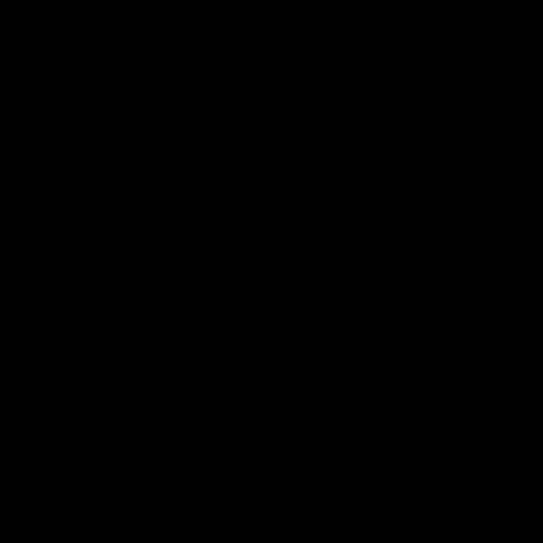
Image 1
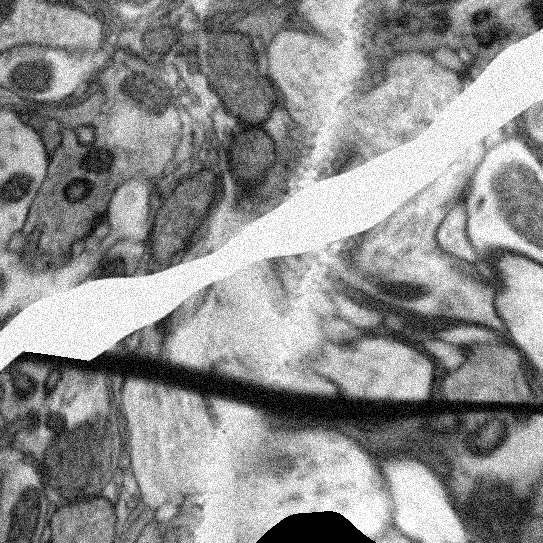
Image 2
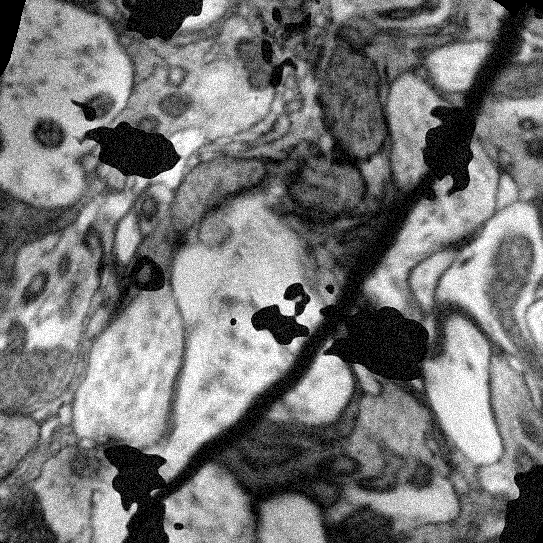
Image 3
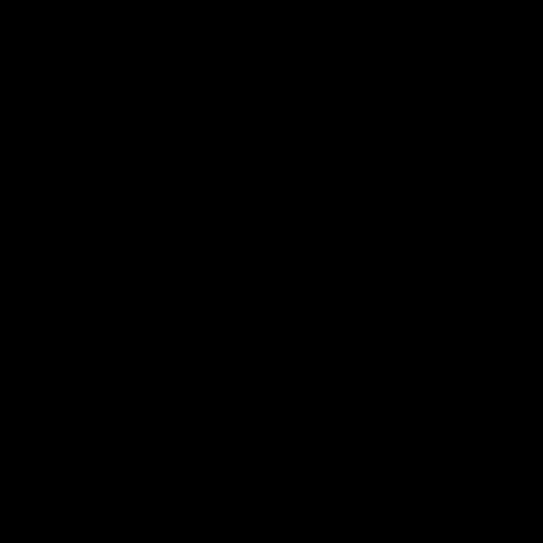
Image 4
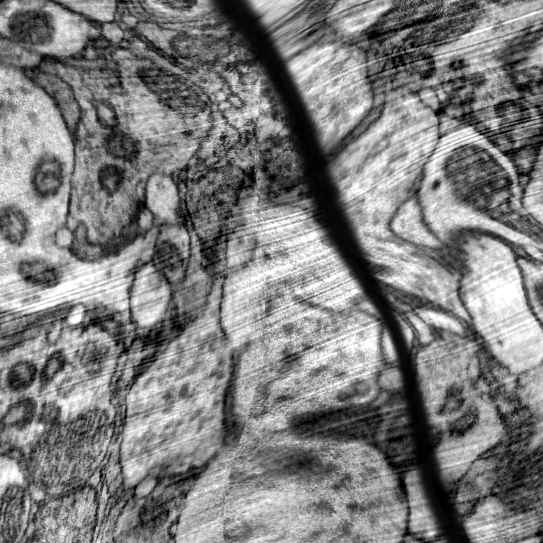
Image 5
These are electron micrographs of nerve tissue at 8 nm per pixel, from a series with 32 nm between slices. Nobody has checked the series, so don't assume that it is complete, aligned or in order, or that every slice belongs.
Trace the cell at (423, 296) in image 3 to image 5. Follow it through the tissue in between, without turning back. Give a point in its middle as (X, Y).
(406, 221)

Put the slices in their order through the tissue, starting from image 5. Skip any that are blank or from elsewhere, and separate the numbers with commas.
5, 2, 3

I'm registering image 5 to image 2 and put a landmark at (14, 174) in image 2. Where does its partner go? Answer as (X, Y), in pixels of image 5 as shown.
(41, 156)

